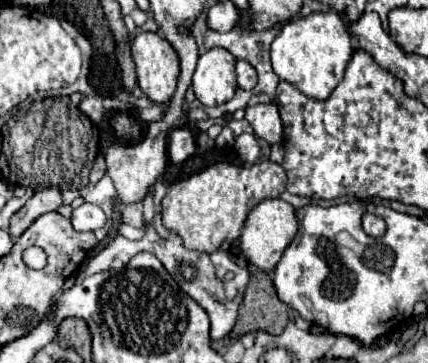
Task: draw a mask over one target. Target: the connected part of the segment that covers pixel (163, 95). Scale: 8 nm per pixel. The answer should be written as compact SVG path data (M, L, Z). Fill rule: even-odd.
M141 32L131 42L131 56L143 94L155 104L169 102L179 78L179 58L171 44L157 32Z

